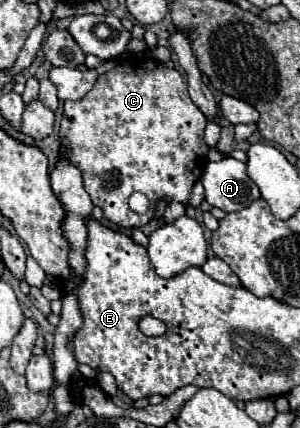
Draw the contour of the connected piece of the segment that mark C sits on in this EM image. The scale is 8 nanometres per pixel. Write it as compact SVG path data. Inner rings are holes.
M134 57L134 59L128 59L128 63L118 63L114 69L102 73L94 87L86 93L84 99L80 101L64 101L64 117L62 117L62 123L60 123L60 139L64 141L64 145L68 145L68 157L70 161L82 171L82 177L84 177L84 187L88 191L88 195L92 197L92 203L98 205L102 211L104 211L104 217L110 219L112 223L118 223L120 227L142 227L146 225L152 217L154 217L154 205L156 201L162 197L166 199L168 203L170 201L180 201L184 205L188 205L188 197L192 193L192 187L194 183L202 177L204 173L204 167L208 165L208 145L204 143L204 129L206 129L206 117L202 115L202 111L190 101L188 97L188 85L186 85L186 75L182 75L180 71L176 69L170 69L166 67L164 63L152 59L152 57ZM134 191L140 191L144 193L148 199L150 199L150 209L144 213L144 215L138 215L134 213L130 207L128 207L128 197L134 193Z

